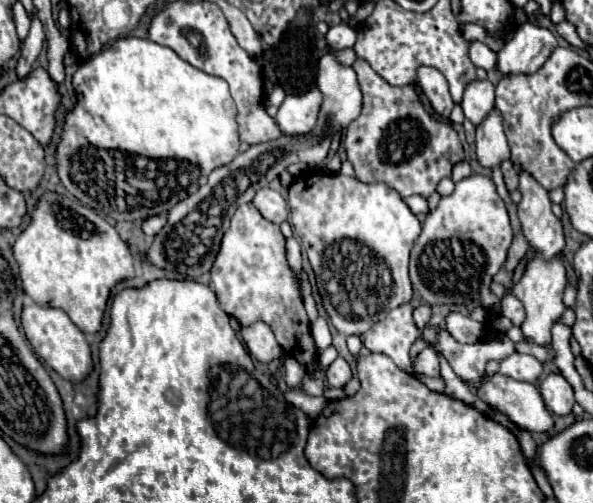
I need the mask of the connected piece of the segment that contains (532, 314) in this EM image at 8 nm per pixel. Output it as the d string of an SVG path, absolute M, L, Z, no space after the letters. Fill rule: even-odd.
M560 256L552 258L550 262L544 262L542 258L534 258L534 260L528 262L526 272L524 272L522 280L516 286L505 289L493 280L490 289L500 299L507 294L514 294L524 304L524 308L526 308L526 320L524 320L524 324L520 328L522 328L522 334L524 334L526 342L548 344L550 342L552 322L556 322L564 314L564 310L566 310L566 306L562 302L562 292L564 292L566 282L568 282L566 280L566 270L564 270L564 264L562 264Z

